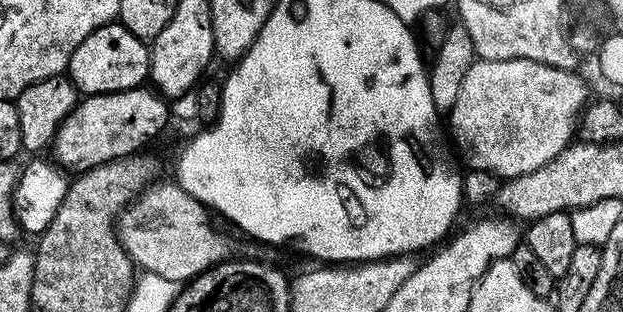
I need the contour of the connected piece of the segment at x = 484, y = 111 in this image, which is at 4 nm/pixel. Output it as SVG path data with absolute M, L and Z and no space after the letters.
M478 58L471 65L467 76L463 79L462 90L459 91L459 97L455 101L455 107L450 109L449 119L451 119L451 139L456 147L458 156L469 169L487 170L502 179L512 179L514 177L522 177L525 174L531 174L539 167L545 166L553 158L557 158L559 154L568 146L574 135L576 134L576 126L580 120L580 113L588 104L591 94L585 80L579 76L574 70L551 67L549 64L543 64L537 60L515 59L515 60L483 60Z

